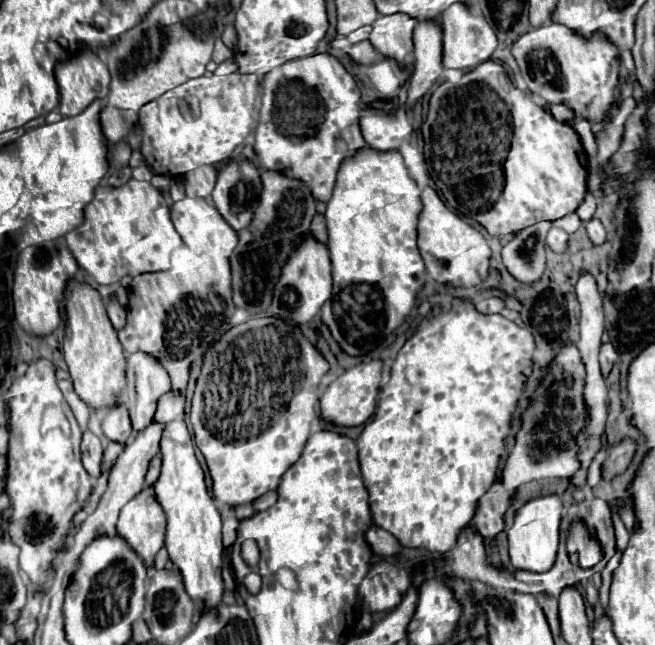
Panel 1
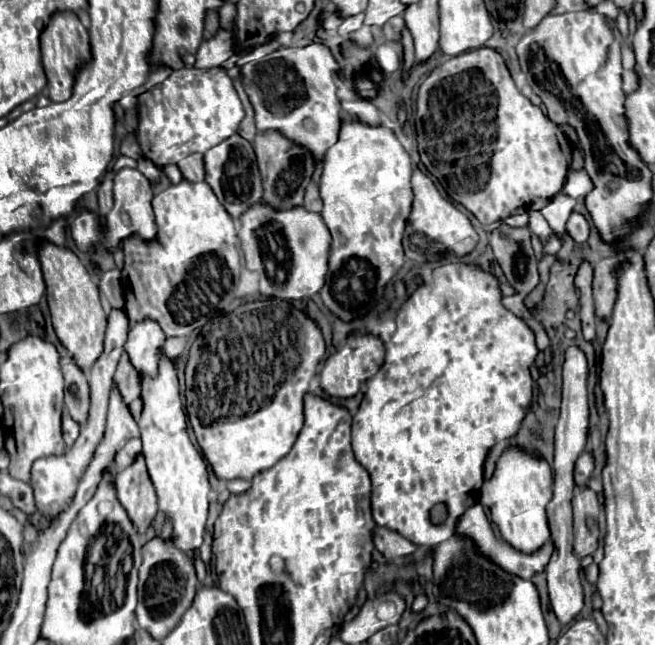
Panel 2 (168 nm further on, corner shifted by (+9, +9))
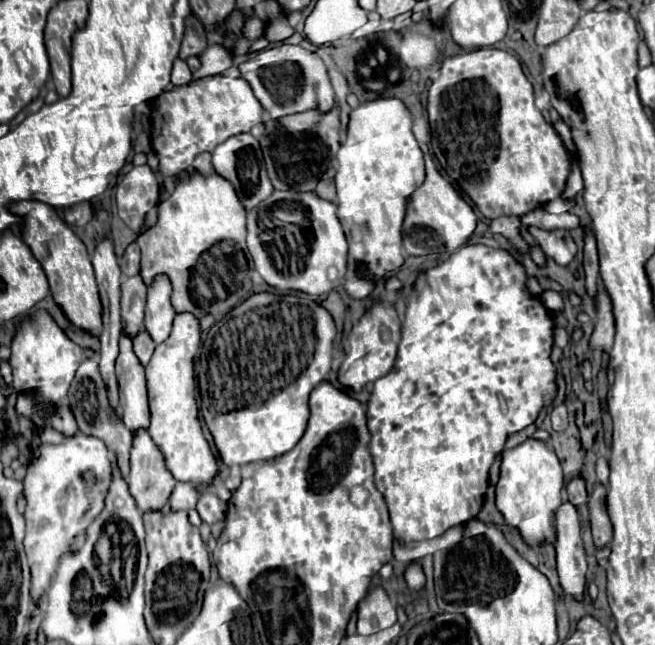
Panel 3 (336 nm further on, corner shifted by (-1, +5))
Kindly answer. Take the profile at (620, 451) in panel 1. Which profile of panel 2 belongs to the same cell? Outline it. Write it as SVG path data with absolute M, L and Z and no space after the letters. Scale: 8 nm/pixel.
M584 451L580 457L578 457L578 463L576 463L576 469L574 469L574 481L580 485L580 487L586 487L588 481L590 481L590 475L594 471L594 455Z

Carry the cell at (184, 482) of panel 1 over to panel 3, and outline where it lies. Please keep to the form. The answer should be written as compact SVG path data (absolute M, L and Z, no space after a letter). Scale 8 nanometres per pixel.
M184 311L178 313L174 317L174 327L170 337L160 343L150 359L150 363L146 365L146 381L148 381L148 401L150 401L150 427L148 433L150 437L156 441L156 445L160 447L160 451L166 457L166 465L172 471L174 479L178 481L192 481L192 483L212 483L218 471L214 453L208 445L208 441L204 439L200 421L198 421L198 405L196 405L196 379L194 379L194 357L196 351L200 349L200 321Z

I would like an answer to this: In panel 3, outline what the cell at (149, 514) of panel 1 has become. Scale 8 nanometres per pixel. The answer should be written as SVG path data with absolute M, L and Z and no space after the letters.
M136 429L132 433L132 449L130 449L130 475L128 475L128 487L132 497L136 499L138 509L144 511L152 511L152 509L162 509L164 503L170 499L170 493L176 485L176 479L172 477L172 473L166 467L164 455L160 451L160 447L152 441L152 437L148 435L146 429Z

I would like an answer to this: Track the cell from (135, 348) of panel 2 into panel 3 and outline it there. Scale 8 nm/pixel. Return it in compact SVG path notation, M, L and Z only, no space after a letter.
M156 275L148 287L148 301L146 301L146 319L144 327L152 335L154 343L162 343L168 339L172 331L172 319L176 315L172 301L170 301L172 285L166 275Z

